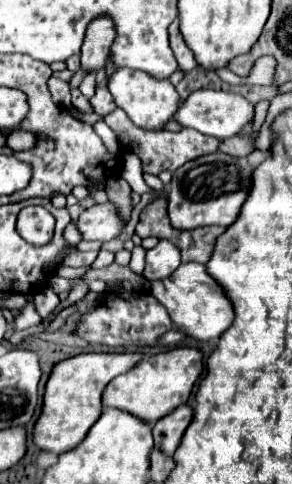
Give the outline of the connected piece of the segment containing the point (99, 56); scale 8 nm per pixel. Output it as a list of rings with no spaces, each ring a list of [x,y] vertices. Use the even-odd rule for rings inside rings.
[[[98,17],[88,25],[86,39],[82,45],[82,59],[80,69],[84,73],[106,69],[108,63],[108,49],[114,39],[114,23],[110,17]]]

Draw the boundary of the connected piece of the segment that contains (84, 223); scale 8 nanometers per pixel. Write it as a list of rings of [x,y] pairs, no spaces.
[[[112,201],[88,207],[78,217],[78,229],[82,231],[84,239],[96,239],[102,243],[118,237],[124,231],[124,227],[126,221]]]

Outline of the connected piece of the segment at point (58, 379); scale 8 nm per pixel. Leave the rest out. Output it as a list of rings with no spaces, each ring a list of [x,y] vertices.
[[[84,353],[56,363],[44,389],[42,413],[32,429],[34,445],[58,455],[76,447],[102,413],[100,397],[108,381],[132,369],[140,359],[140,353]]]

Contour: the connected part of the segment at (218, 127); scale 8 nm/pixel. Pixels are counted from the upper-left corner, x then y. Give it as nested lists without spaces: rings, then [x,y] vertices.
[[[198,89],[192,95],[188,95],[186,101],[180,103],[180,107],[172,119],[176,123],[180,123],[182,127],[196,129],[204,135],[228,139],[228,137],[236,135],[254,117],[252,113],[254,113],[254,105],[250,101],[246,101],[242,95],[226,93],[226,91],[214,91],[214,89]]]

